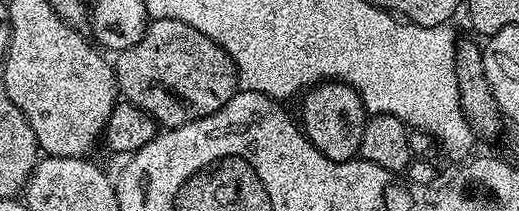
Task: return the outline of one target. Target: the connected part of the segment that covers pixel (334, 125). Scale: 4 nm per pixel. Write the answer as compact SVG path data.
M334 80L322 82L306 90L302 101L301 128L313 147L317 147L321 155L334 161L352 160L361 147L361 135L365 135L369 116L367 108L363 106L363 96L345 82Z

